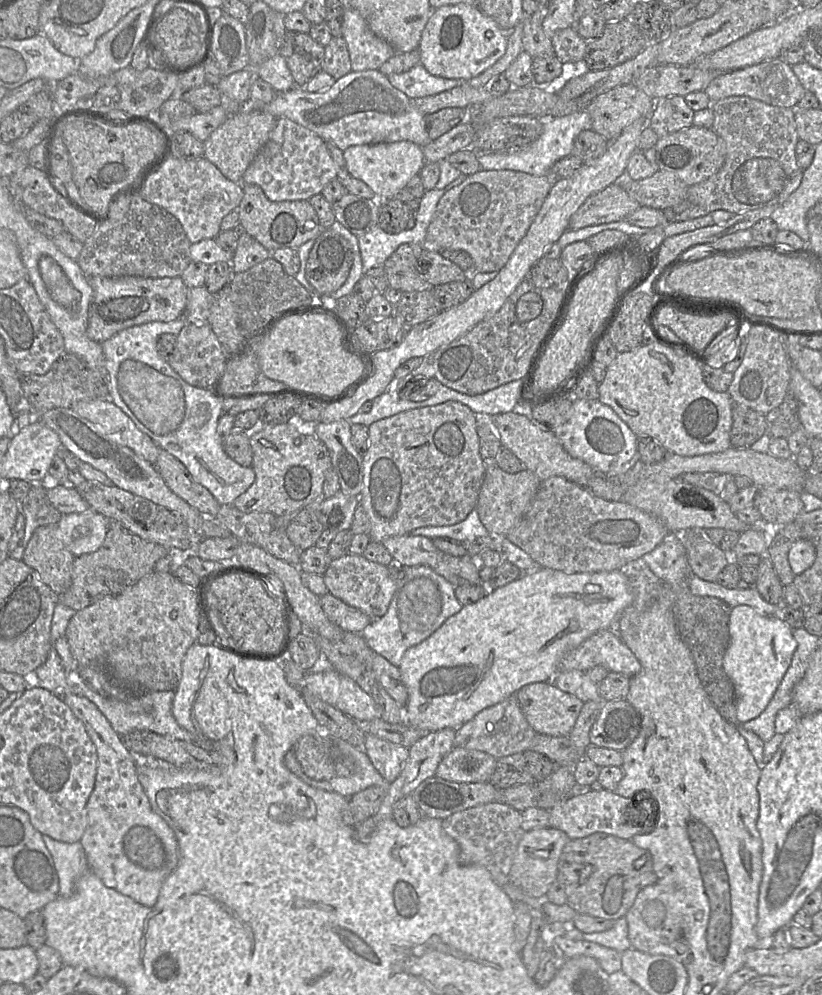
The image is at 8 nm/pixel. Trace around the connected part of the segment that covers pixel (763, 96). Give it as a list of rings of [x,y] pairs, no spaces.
[[[775,58],[744,68],[720,73],[704,89],[711,103],[730,96],[748,96],[766,104],[784,108],[796,108],[806,90],[794,73],[792,66]]]

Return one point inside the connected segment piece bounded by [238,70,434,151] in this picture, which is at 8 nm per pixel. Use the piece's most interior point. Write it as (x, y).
(362, 108)

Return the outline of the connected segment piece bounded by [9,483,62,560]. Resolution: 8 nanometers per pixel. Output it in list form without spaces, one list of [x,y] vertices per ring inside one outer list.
[[[31,483],[28,494],[19,504],[20,512],[25,518],[25,532],[18,546],[9,553],[16,560],[23,558],[24,550],[36,528],[57,525],[62,516],[49,501],[47,489],[37,483]]]

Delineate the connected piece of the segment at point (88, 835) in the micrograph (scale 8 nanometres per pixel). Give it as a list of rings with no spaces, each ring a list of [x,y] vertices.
[[[66,694],[63,702],[84,724],[95,745],[98,765],[94,789],[86,805],[87,824],[80,843],[88,868],[106,887],[152,907],[164,880],[176,869],[179,847],[173,830],[153,811],[138,779],[137,760],[101,711],[87,698]]]

